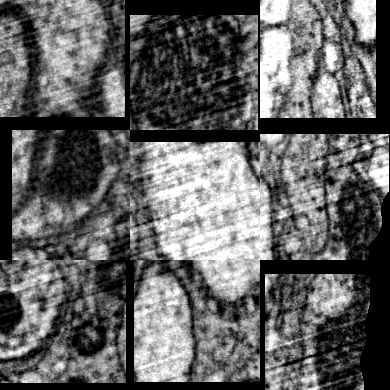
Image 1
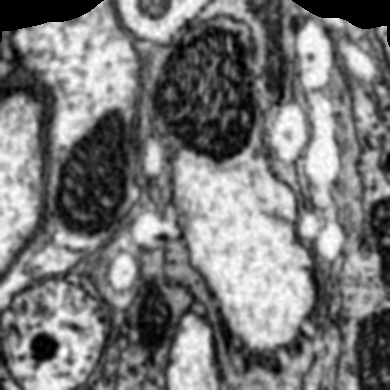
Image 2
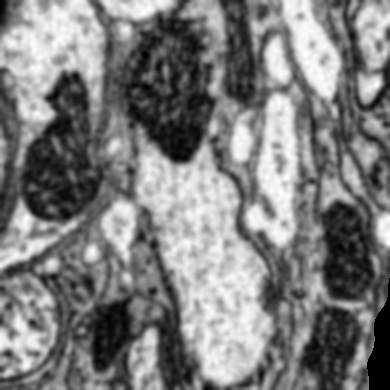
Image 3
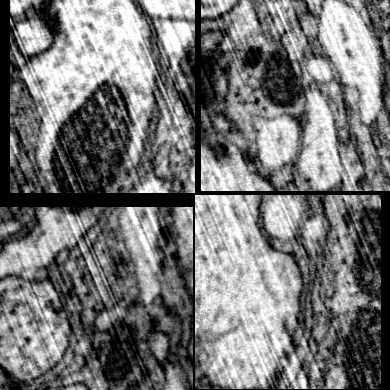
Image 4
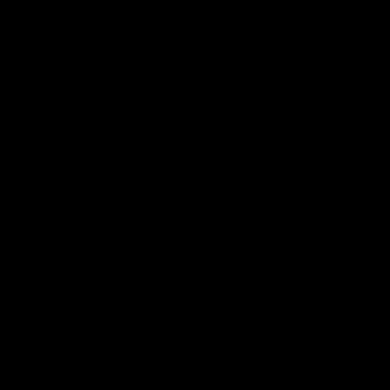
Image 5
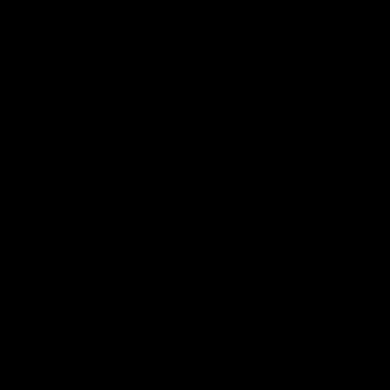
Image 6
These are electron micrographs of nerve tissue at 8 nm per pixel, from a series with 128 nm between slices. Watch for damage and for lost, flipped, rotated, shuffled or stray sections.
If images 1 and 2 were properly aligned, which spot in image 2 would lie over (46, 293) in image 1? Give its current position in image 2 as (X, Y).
(87, 323)

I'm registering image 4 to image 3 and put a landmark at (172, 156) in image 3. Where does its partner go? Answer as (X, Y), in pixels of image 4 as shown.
(211, 147)

